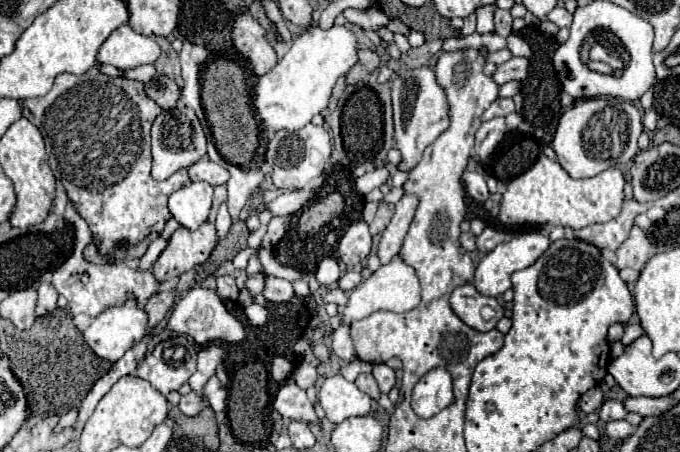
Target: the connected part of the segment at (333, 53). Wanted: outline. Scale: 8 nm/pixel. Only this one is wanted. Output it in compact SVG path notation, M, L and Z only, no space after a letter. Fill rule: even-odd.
M311 26L295 38L289 52L277 62L273 70L263 74L253 88L253 108L261 122L261 130L299 130L311 122L315 114L327 108L331 90L339 76L345 76L357 62L355 34L345 26L321 30Z

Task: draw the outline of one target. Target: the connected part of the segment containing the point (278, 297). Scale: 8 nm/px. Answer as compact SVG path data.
M265 276L265 288L263 288L263 296L269 302L289 302L293 296L293 286L287 280L281 278L269 278Z

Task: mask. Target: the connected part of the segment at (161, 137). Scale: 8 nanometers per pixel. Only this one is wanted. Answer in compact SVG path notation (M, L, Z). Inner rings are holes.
M177 104L173 110L163 110L151 128L151 148L153 148L153 170L155 180L167 180L179 168L189 168L207 154L207 138L195 116L195 112L183 104Z

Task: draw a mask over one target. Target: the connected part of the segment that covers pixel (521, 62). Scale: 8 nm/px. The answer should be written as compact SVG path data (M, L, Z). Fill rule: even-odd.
M511 58L511 60L497 66L497 72L493 74L493 80L499 86L509 82L509 80L523 80L527 76L527 68L529 68L527 58Z

